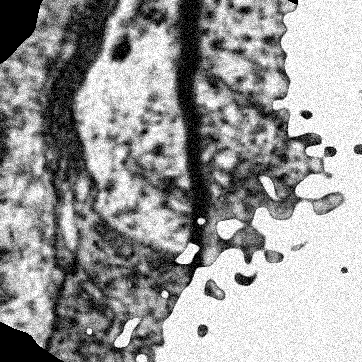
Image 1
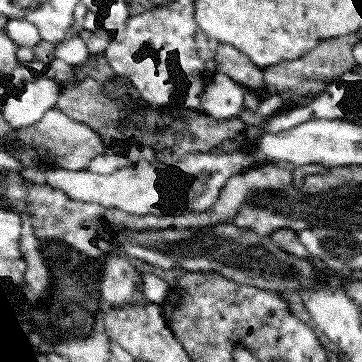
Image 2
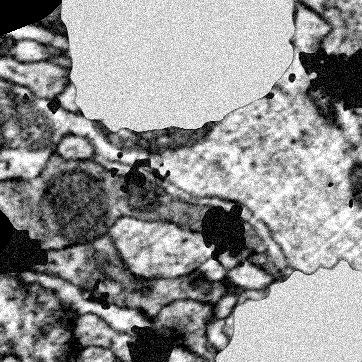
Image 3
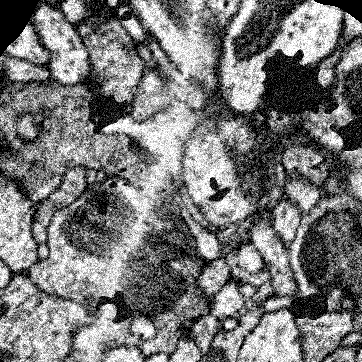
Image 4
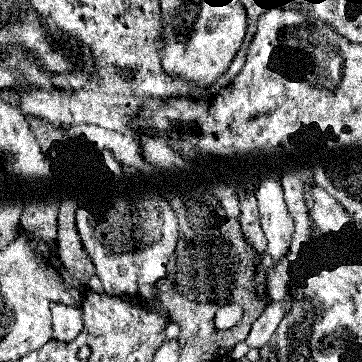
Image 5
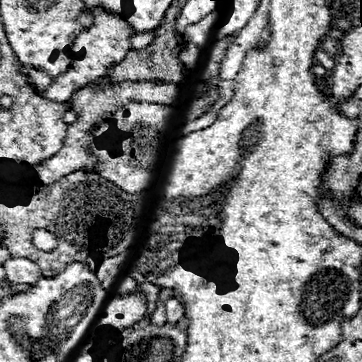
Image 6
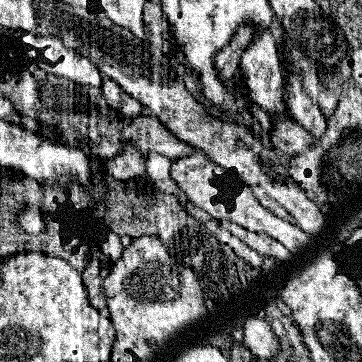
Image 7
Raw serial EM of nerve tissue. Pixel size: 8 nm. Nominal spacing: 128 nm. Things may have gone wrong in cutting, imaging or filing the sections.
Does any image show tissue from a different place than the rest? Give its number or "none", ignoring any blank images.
1

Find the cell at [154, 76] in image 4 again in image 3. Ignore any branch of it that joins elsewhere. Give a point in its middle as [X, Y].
[160, 249]

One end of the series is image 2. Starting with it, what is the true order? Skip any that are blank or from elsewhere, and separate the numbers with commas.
2, 7, 4, 5, 6, 3

